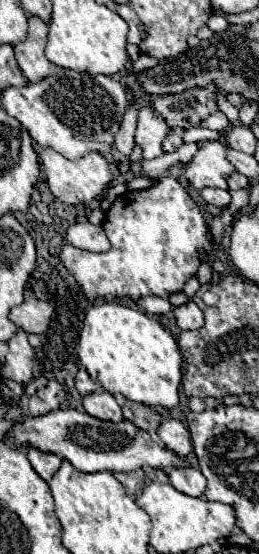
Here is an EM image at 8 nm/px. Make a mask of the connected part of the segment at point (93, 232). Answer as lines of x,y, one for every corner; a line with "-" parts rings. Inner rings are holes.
89,221
87,223
77,223
73,227
67,229
67,241
79,249
85,249
85,251
95,251
95,253
101,253
101,251
109,251
111,249
111,243
103,231
103,227
99,225
91,225

